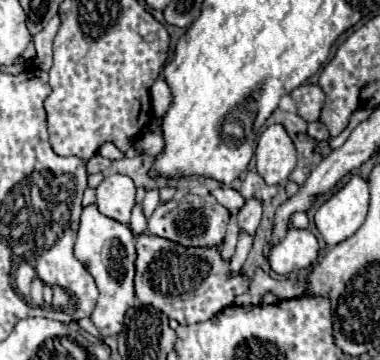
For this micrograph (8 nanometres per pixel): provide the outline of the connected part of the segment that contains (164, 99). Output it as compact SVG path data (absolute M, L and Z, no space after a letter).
M158 78L154 82L154 86L150 88L150 96L152 96L152 108L154 108L154 116L156 120L162 120L162 116L168 112L170 104L172 104L172 90L166 84L164 78Z

